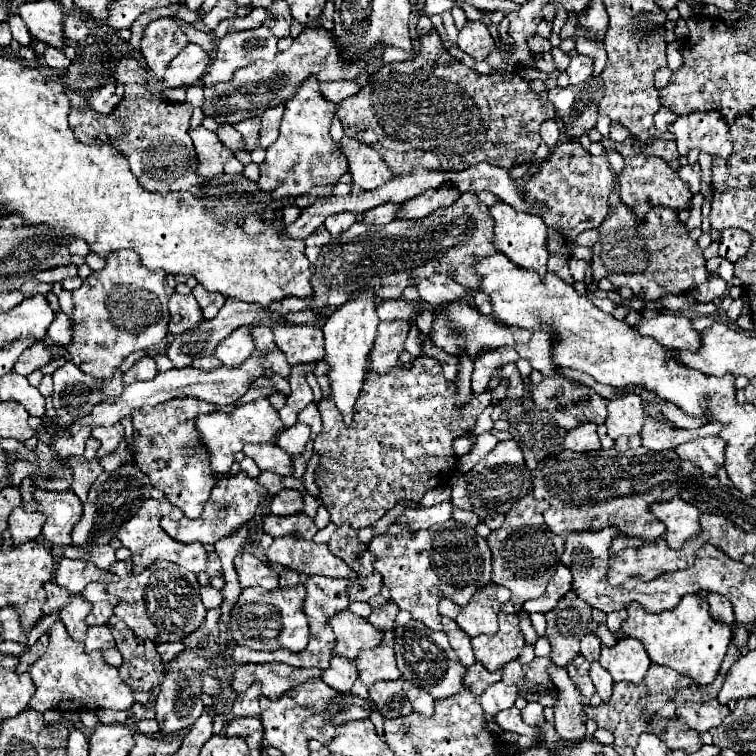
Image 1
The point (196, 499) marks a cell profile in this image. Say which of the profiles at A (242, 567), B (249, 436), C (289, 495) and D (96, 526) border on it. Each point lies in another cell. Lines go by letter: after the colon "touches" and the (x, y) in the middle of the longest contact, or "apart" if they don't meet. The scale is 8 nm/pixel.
A: apart
B: touches (202, 441)
C: apart
D: touches (143, 473)

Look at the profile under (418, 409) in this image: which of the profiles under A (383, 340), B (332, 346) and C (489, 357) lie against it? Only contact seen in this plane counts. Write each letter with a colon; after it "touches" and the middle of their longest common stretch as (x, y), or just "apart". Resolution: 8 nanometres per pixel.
A: touches (382, 374)
B: touches (354, 404)
C: touches (479, 393)

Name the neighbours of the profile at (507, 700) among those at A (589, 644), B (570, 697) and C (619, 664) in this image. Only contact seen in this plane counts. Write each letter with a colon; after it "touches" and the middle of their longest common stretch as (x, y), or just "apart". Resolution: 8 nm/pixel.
A: apart
B: apart
C: apart

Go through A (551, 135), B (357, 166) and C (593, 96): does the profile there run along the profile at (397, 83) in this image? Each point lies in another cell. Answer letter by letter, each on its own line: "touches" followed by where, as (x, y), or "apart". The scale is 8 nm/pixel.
A: touches (541, 125)
B: touches (374, 149)
C: touches (552, 104)

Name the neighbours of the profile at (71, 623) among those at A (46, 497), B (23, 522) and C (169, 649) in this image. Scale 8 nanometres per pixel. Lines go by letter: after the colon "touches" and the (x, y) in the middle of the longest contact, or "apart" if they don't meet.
A: apart
B: apart
C: apart

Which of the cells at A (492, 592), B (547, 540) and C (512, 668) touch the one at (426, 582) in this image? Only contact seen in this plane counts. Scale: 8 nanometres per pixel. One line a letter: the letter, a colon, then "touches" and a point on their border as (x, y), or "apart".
A: touches (456, 602)
B: touches (491, 558)
C: apart

